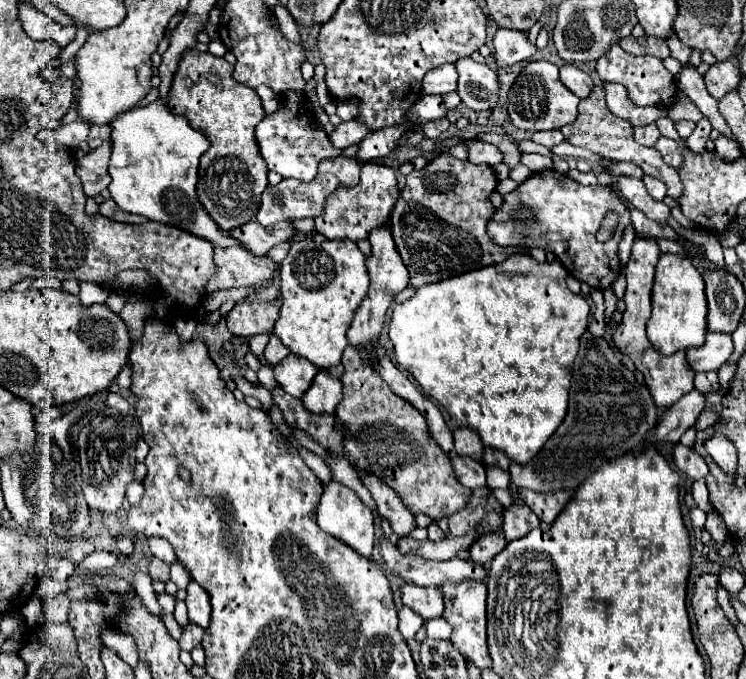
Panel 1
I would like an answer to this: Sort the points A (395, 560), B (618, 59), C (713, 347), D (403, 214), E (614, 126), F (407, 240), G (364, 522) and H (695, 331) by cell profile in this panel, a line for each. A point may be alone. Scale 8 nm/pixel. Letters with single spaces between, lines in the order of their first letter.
A
B
C
D F
E
G
H

